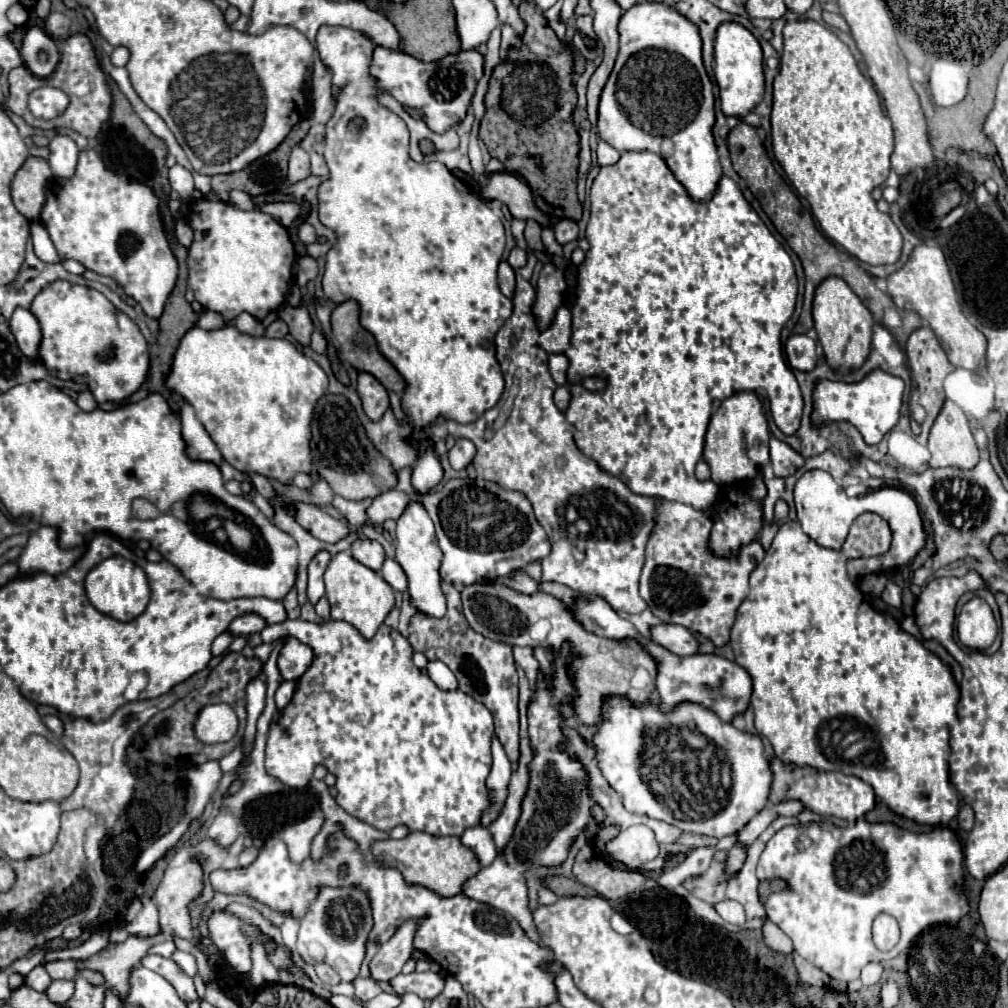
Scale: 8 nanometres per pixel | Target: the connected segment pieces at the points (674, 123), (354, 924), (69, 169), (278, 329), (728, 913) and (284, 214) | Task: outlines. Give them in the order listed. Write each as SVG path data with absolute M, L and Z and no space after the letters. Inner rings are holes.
M644 2L624 12L618 30L618 58L598 108L600 138L618 152L652 150L660 154L694 200L708 200L722 168L712 134L716 122L714 86L704 70L698 26L662 2Z
M324 888L306 916L300 920L296 952L306 964L328 964L332 966L342 980L352 982L364 960L364 944L372 926L368 916L368 898L356 888Z
M56 134L52 140L50 140L50 166L52 166L52 172L54 176L58 178L68 178L72 176L74 168L76 168L76 160L78 160L78 146L76 142L66 136L66 134Z
M276 320L276 322L272 322L268 328L266 328L266 334L270 336L270 338L284 338L286 334L288 334L288 326L284 324L284 320Z
M722 900L722 902L714 904L714 908L716 908L716 912L718 912L726 922L730 922L730 924L742 926L744 920L746 920L744 908L742 908L738 902L734 902L734 900Z
M264 202L264 204L256 204L256 208L266 214L272 214L286 228L300 216L298 202Z

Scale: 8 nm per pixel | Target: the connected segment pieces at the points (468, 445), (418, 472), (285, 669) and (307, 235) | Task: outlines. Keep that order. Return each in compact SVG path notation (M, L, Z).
M458 438L456 444L450 450L450 464L452 464L452 468L454 470L466 468L470 464L470 460L472 460L474 454L476 454L474 444L470 440L466 440L466 438Z
M426 442L426 450L418 454L414 472L412 472L412 484L418 492L432 490L442 480L442 466L438 460L438 454L430 448Z
M288 636L286 638L286 654L278 656L278 668L284 680L298 680L308 664L312 664L312 648L300 644L300 640Z
M304 222L304 224L298 228L298 238L300 238L304 244L312 244L312 242L318 240L314 226L308 224L308 222Z

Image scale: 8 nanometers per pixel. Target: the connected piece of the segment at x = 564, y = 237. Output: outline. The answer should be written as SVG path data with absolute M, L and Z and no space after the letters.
M560 220L556 226L554 226L554 234L556 234L556 240L560 244L566 244L566 242L572 242L578 238L578 224L574 220Z

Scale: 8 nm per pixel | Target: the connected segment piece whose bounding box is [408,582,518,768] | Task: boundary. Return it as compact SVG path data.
M442 582L442 592L448 600L448 612L444 618L418 618L410 620L410 644L416 652L422 652L428 660L440 660L444 662L454 676L458 678L458 688L466 694L470 694L474 700L482 702L494 716L494 728L496 736L500 738L512 766L516 768L518 758L518 674L512 658L512 648L502 642L494 642L490 638L484 638L482 634L474 632L464 614L462 614L462 602L460 592L448 584Z

